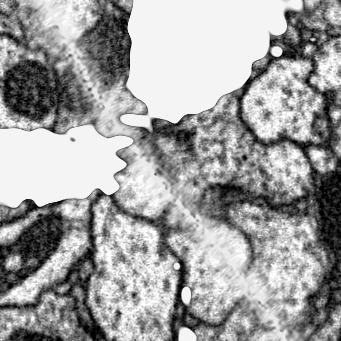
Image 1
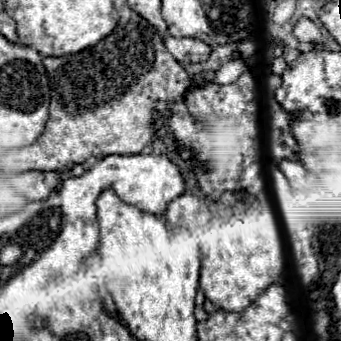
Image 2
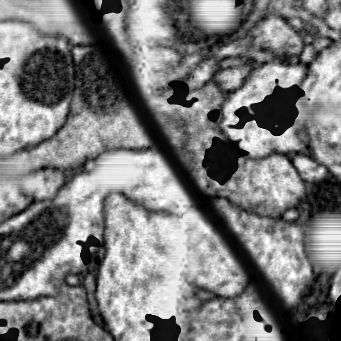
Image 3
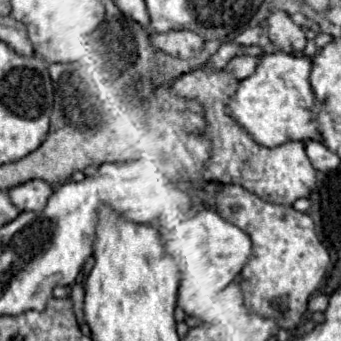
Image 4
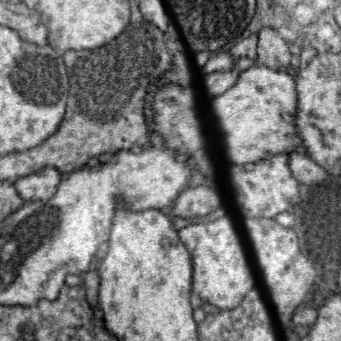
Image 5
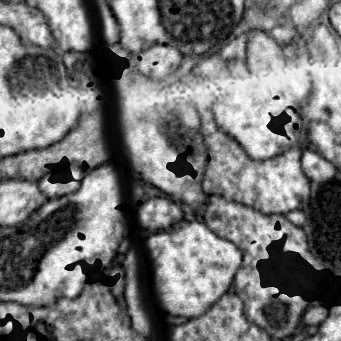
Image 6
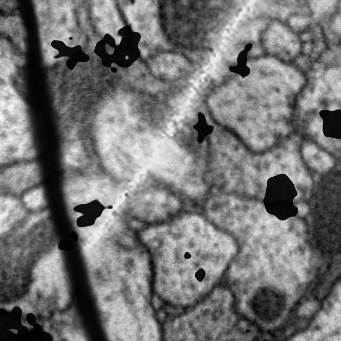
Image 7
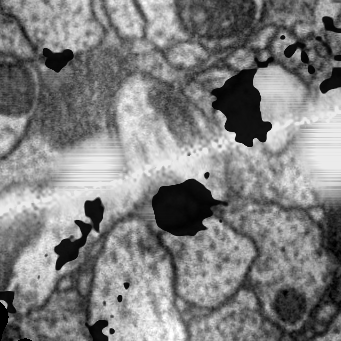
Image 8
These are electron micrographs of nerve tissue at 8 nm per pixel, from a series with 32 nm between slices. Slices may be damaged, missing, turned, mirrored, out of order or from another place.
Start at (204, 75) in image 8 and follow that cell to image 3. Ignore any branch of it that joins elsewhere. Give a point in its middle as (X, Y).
(231, 79)

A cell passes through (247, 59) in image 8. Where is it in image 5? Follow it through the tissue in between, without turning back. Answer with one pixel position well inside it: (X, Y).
(220, 62)

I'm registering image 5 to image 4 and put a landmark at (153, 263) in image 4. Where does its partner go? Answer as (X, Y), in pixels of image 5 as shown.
(169, 249)

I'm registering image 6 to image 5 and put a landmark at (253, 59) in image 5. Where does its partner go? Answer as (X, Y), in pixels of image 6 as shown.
(242, 64)

